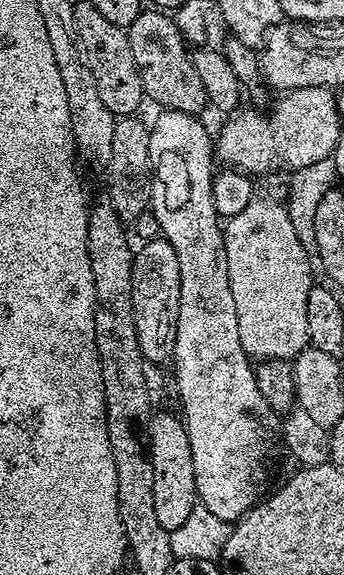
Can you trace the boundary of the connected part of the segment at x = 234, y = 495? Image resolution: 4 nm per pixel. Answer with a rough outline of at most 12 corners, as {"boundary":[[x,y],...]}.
{"boundary":[[198,115],[152,123],[198,503],[259,502],[280,419],[240,341]]}

